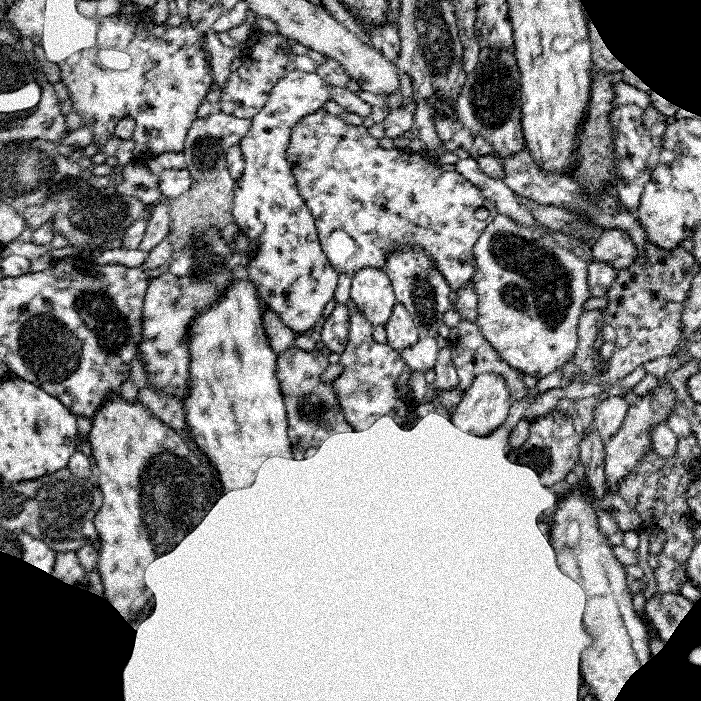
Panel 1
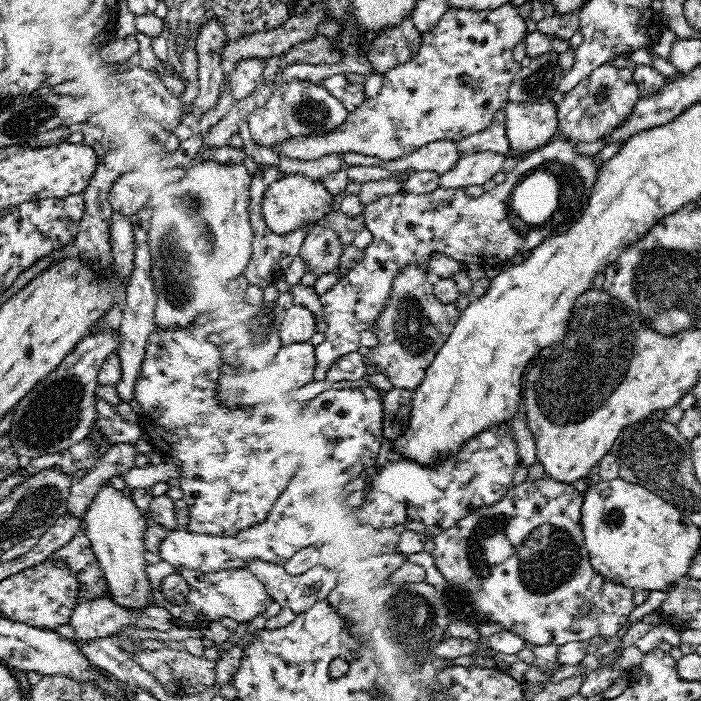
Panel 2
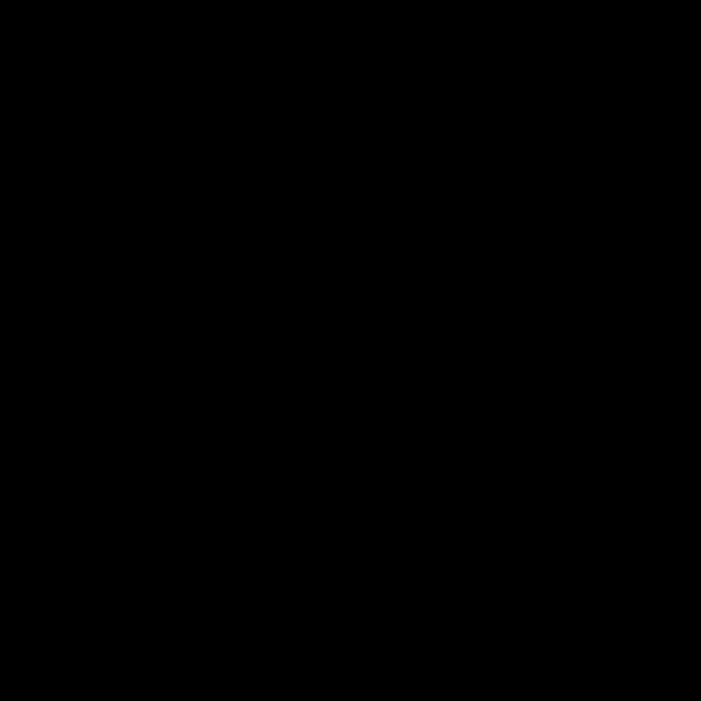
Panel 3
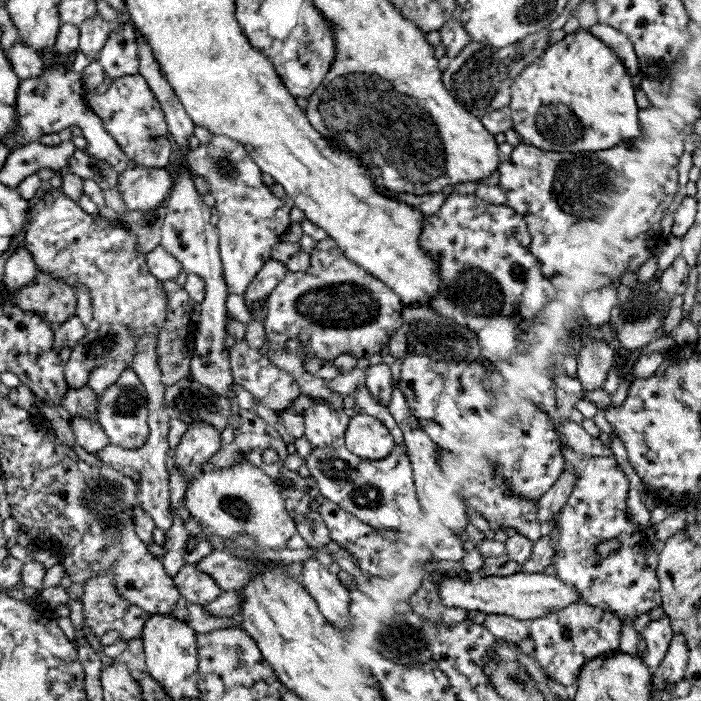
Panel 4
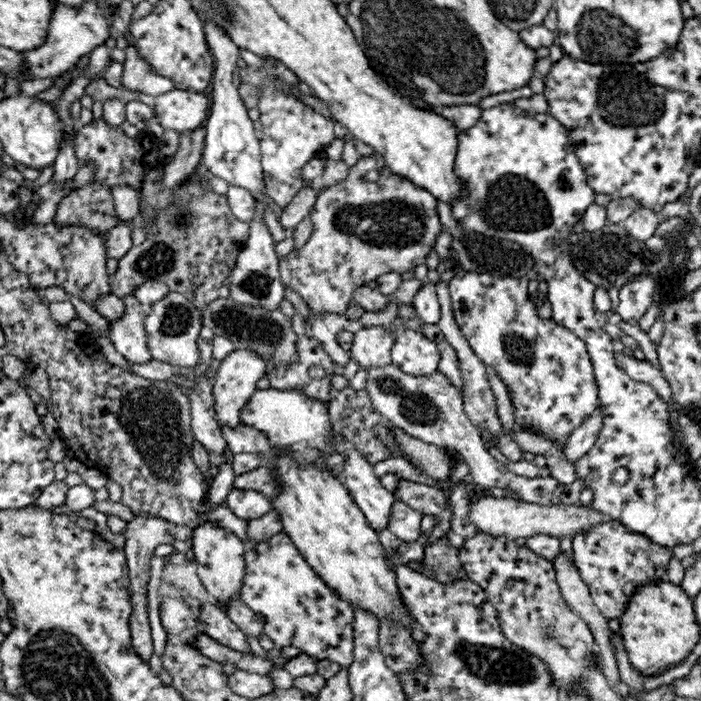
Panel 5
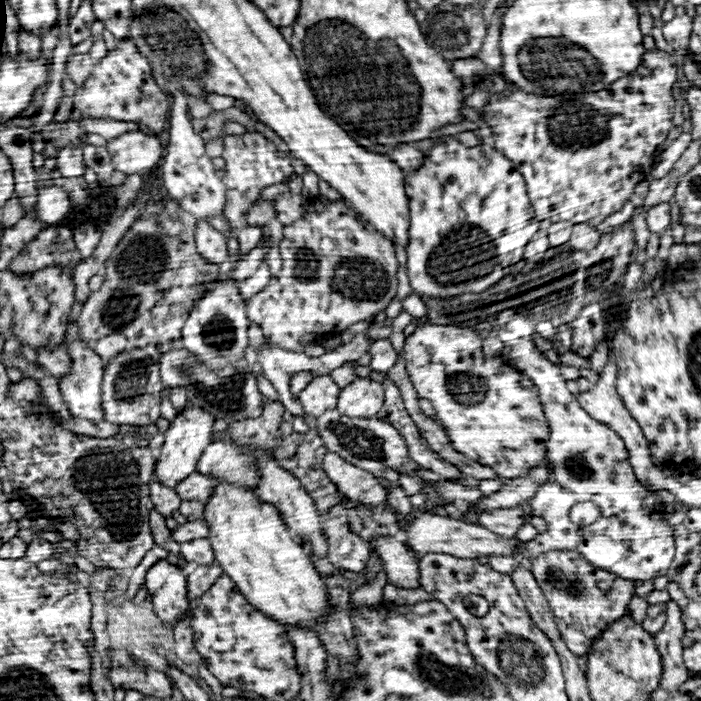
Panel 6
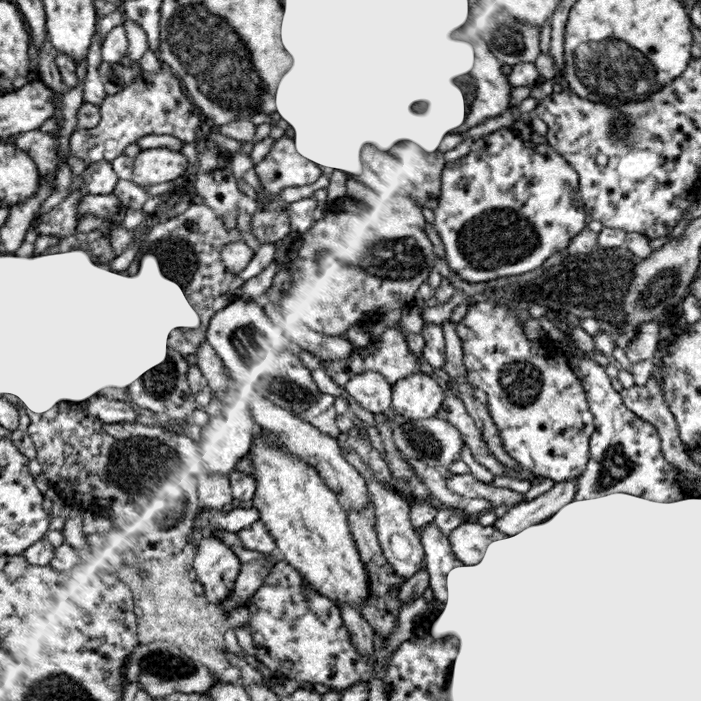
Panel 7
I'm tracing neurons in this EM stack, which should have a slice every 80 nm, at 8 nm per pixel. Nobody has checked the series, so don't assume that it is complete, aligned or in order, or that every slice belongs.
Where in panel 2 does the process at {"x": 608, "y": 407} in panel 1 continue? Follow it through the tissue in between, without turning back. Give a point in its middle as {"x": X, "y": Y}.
{"x": 249, "y": 72}

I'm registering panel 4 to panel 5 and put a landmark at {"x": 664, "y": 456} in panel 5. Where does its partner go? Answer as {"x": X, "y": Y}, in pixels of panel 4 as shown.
{"x": 623, "y": 533}

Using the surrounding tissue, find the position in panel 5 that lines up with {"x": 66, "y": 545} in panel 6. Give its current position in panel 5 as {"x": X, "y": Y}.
{"x": 106, "y": 497}

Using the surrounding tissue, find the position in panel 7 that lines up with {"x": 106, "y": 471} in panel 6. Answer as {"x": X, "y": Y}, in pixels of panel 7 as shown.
{"x": 140, "y": 460}

